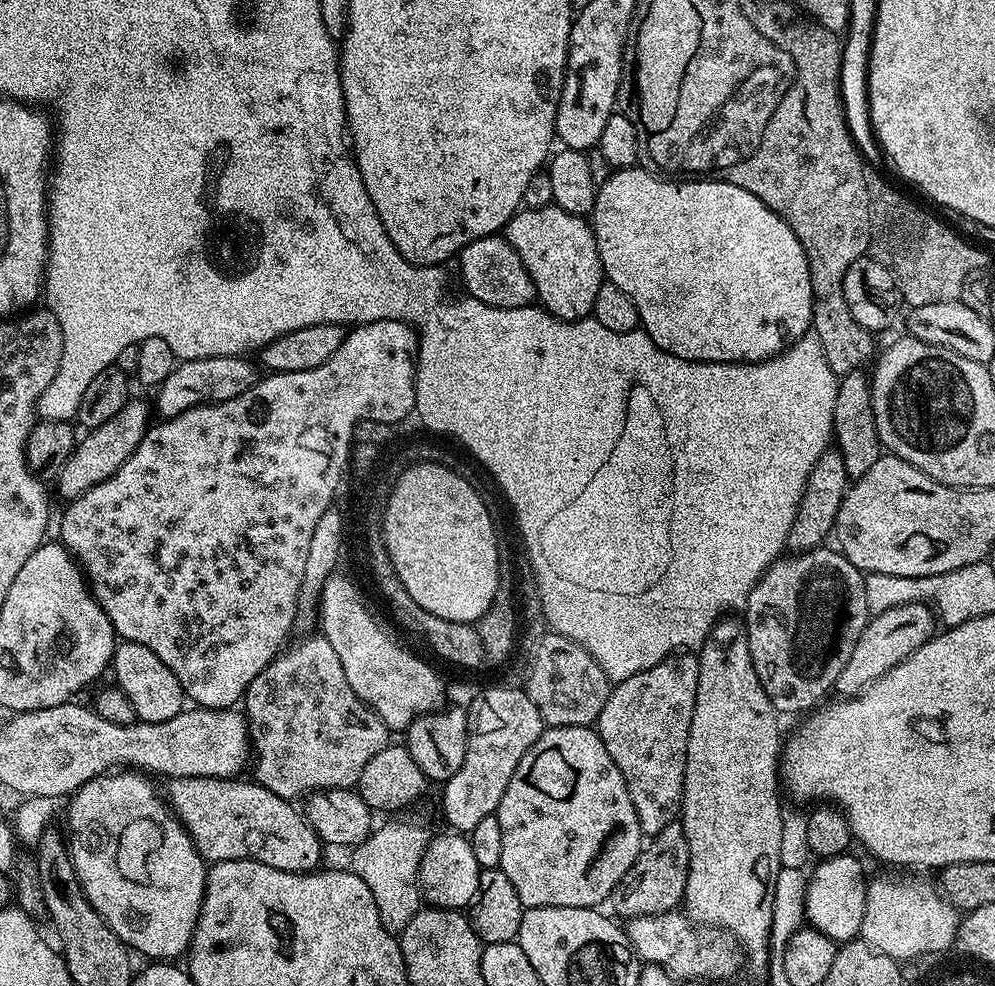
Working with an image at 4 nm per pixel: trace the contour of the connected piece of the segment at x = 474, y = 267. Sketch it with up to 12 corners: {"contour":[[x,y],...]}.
{"contour":[[503,235],[458,253],[463,291],[495,308],[527,308],[536,287]]}

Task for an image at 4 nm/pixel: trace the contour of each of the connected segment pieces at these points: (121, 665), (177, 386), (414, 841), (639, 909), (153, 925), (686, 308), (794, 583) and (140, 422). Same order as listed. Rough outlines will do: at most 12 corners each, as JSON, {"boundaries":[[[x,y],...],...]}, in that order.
{"boundaries":[[[117,643],[110,672],[137,721],[185,711],[174,670],[154,650]],[[244,356],[179,361],[155,389],[167,418],[246,394],[258,379]],[[416,820],[377,827],[351,849],[378,918],[399,934],[422,907],[430,839]],[[666,826],[614,886],[617,917],[681,907],[684,828]],[[147,775],[72,793],[90,906],[133,953],[183,957],[209,865]],[[617,168],[607,283],[666,354],[809,335],[802,242],[750,190]],[[781,555],[746,605],[780,714],[835,689],[870,619],[865,573]],[[129,398],[85,431],[54,480],[64,502],[110,478],[150,427]]]}

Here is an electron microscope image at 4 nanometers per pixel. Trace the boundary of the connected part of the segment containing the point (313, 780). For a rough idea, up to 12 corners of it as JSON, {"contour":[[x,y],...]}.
{"contour":[[324,635],[242,701],[255,783],[355,789],[390,730]]}

